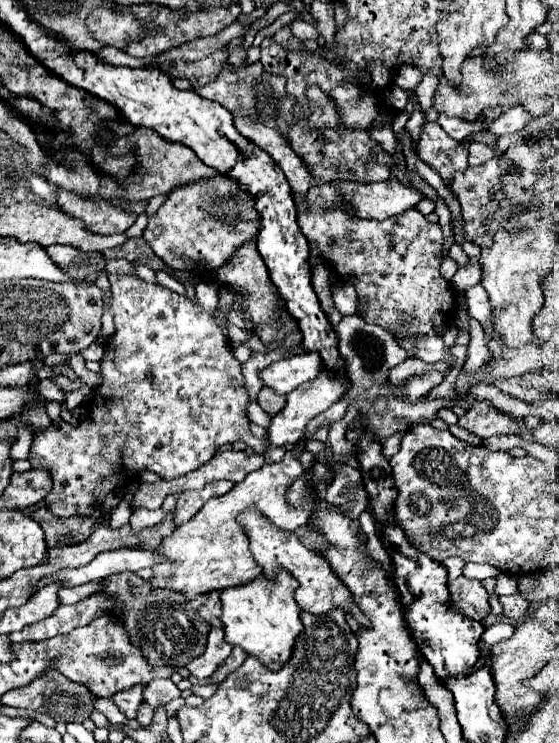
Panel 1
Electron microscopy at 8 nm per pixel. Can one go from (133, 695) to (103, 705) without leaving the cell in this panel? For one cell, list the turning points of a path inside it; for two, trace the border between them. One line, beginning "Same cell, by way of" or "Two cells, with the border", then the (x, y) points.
Two cells, with the border (112, 698), (114, 700), (114, 703), (119, 707), (119, 710), (122, 711), (122, 713), (126, 715), (128, 719), (136, 719)

